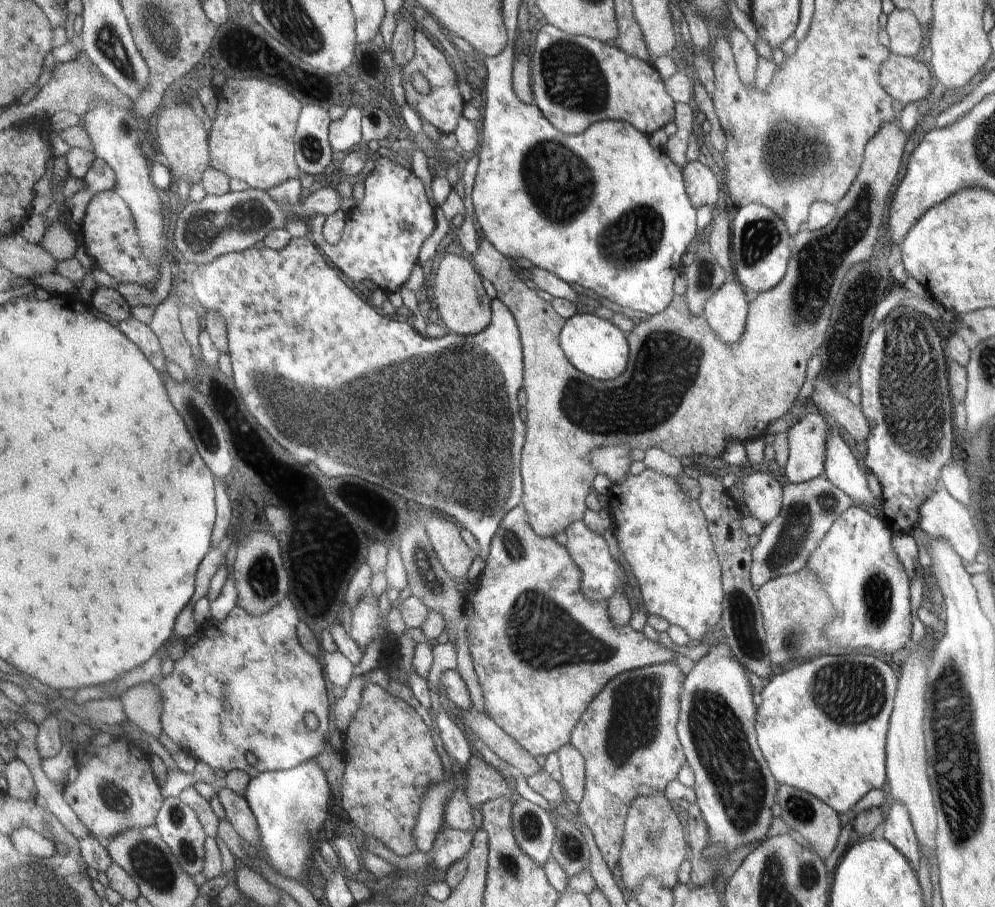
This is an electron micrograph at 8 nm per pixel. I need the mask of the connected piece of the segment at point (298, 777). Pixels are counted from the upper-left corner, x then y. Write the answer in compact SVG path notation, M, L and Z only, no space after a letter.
M316 758L293 769L263 772L252 779L245 794L251 811L257 816L270 865L279 874L304 886L312 886L315 855L322 841L330 839L330 806L335 801L332 790L326 771Z

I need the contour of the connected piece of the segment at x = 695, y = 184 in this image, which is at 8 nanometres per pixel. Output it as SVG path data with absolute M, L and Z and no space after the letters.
M699 161L688 164L683 171L685 172L685 185L689 192L693 205L714 206L720 198L720 189L723 187L721 179L714 175L708 165Z

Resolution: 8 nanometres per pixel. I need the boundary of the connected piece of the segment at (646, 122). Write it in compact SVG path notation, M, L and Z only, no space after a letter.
M547 24L537 36L532 59L536 105L542 109L550 122L566 134L582 134L594 123L615 120L633 124L639 131L651 135L676 120L676 101L669 93L662 74L654 65L632 56L617 44L584 35L573 35L556 25Z

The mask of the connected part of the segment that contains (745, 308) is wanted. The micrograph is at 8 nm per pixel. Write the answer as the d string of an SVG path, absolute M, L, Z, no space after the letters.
M728 280L706 300L703 317L726 346L738 344L746 332L750 304L736 280Z

